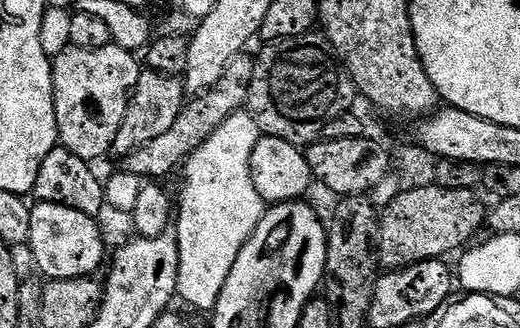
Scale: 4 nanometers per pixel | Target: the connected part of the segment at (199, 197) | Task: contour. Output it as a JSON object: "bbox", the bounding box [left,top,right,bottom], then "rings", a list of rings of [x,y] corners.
{"bbox":[176,112,266,311],"rings":[[[239,112],[228,116],[193,156],[194,194],[184,195],[182,203],[177,203],[176,233],[180,252],[177,297],[194,310],[214,311],[236,256],[265,214],[266,203],[252,184],[250,167],[252,152],[263,136],[254,117]]]}

